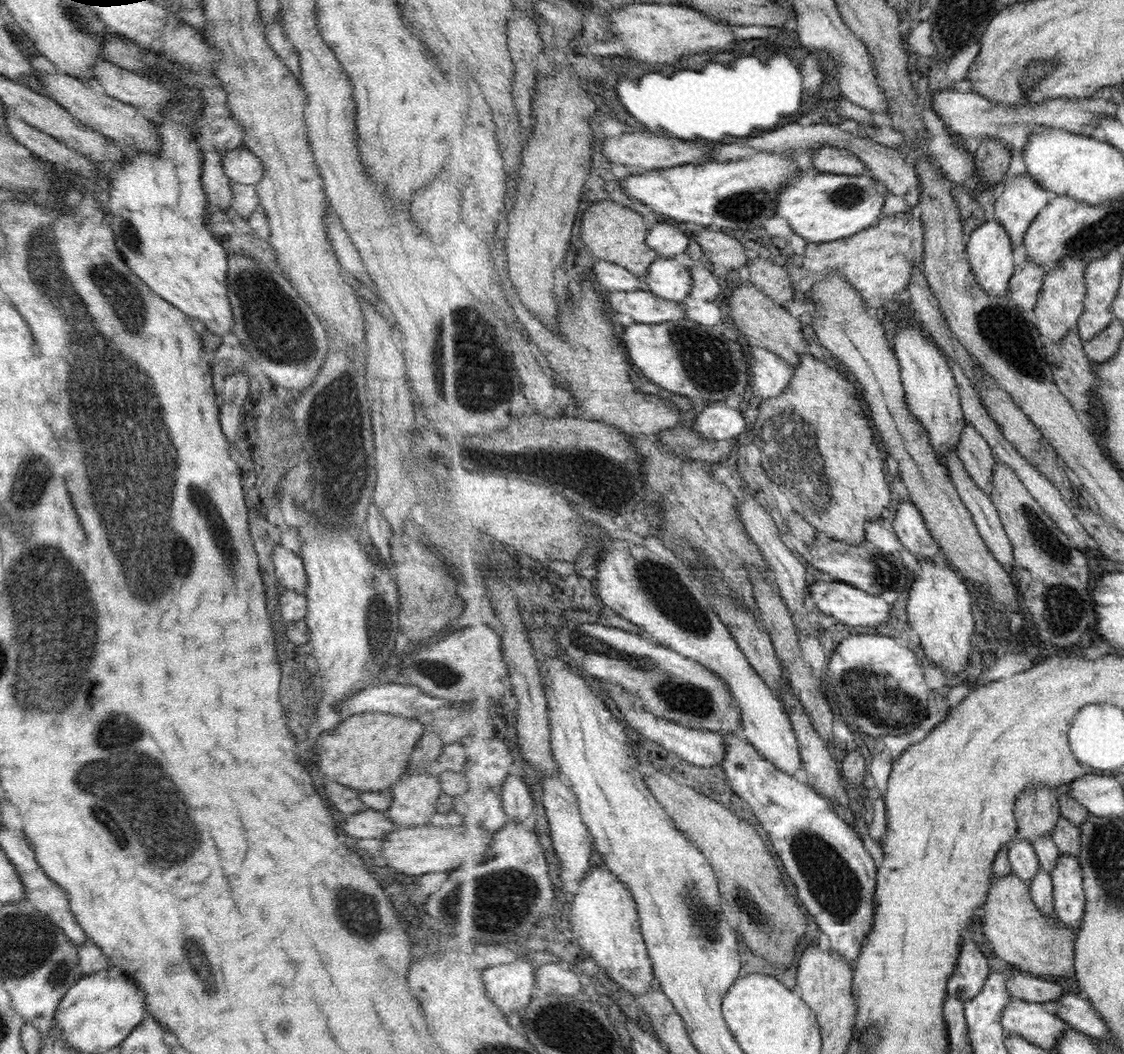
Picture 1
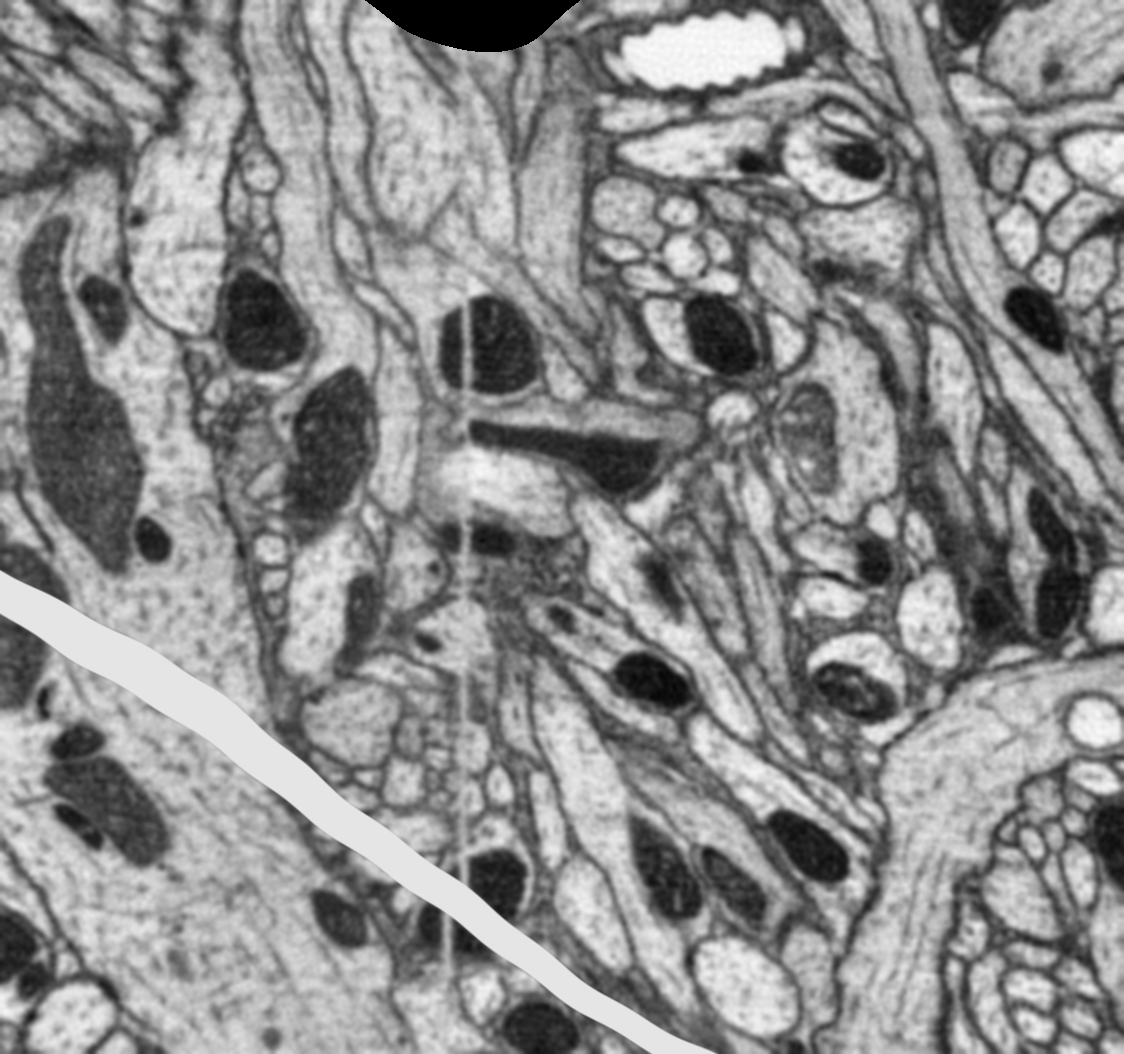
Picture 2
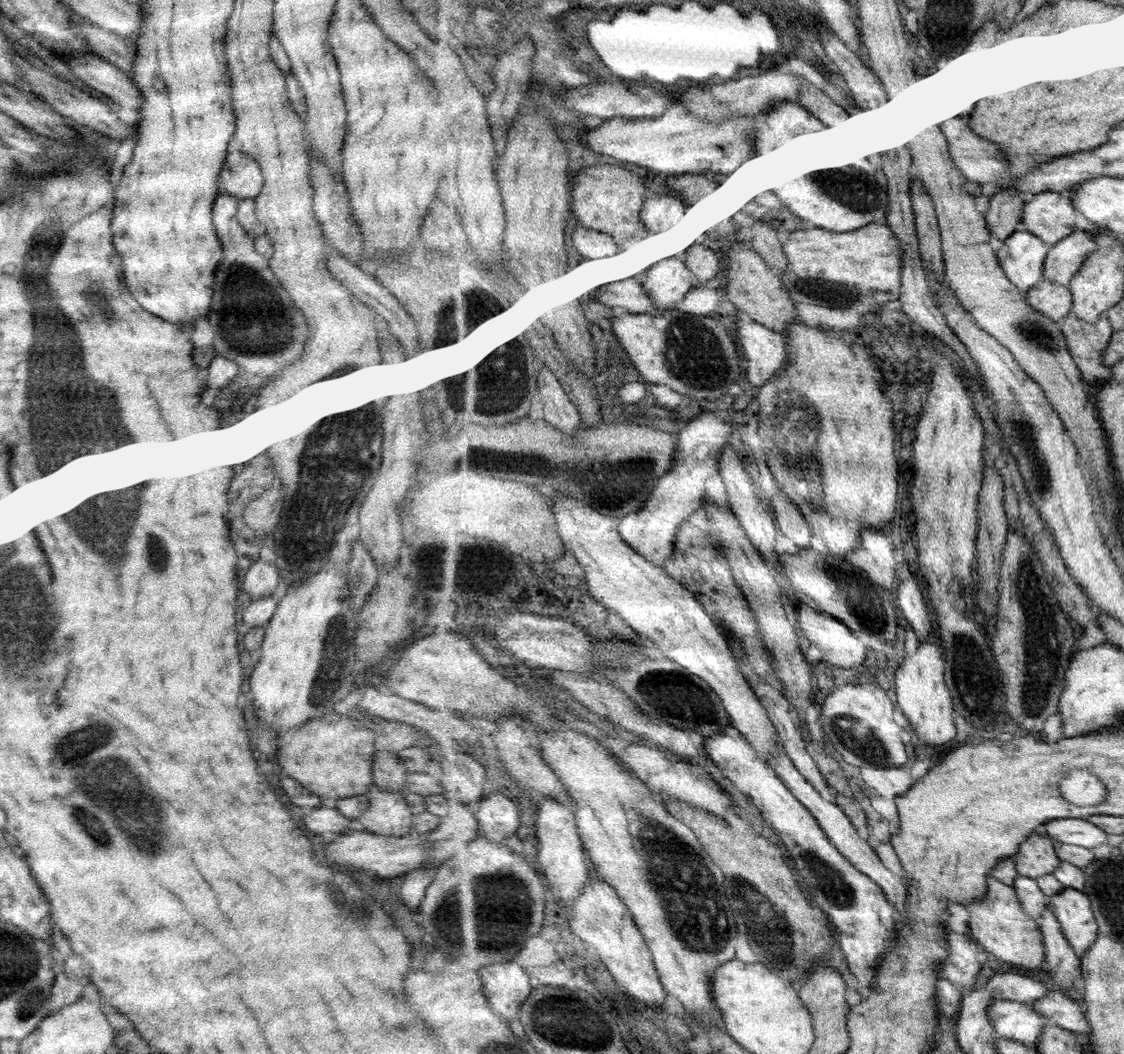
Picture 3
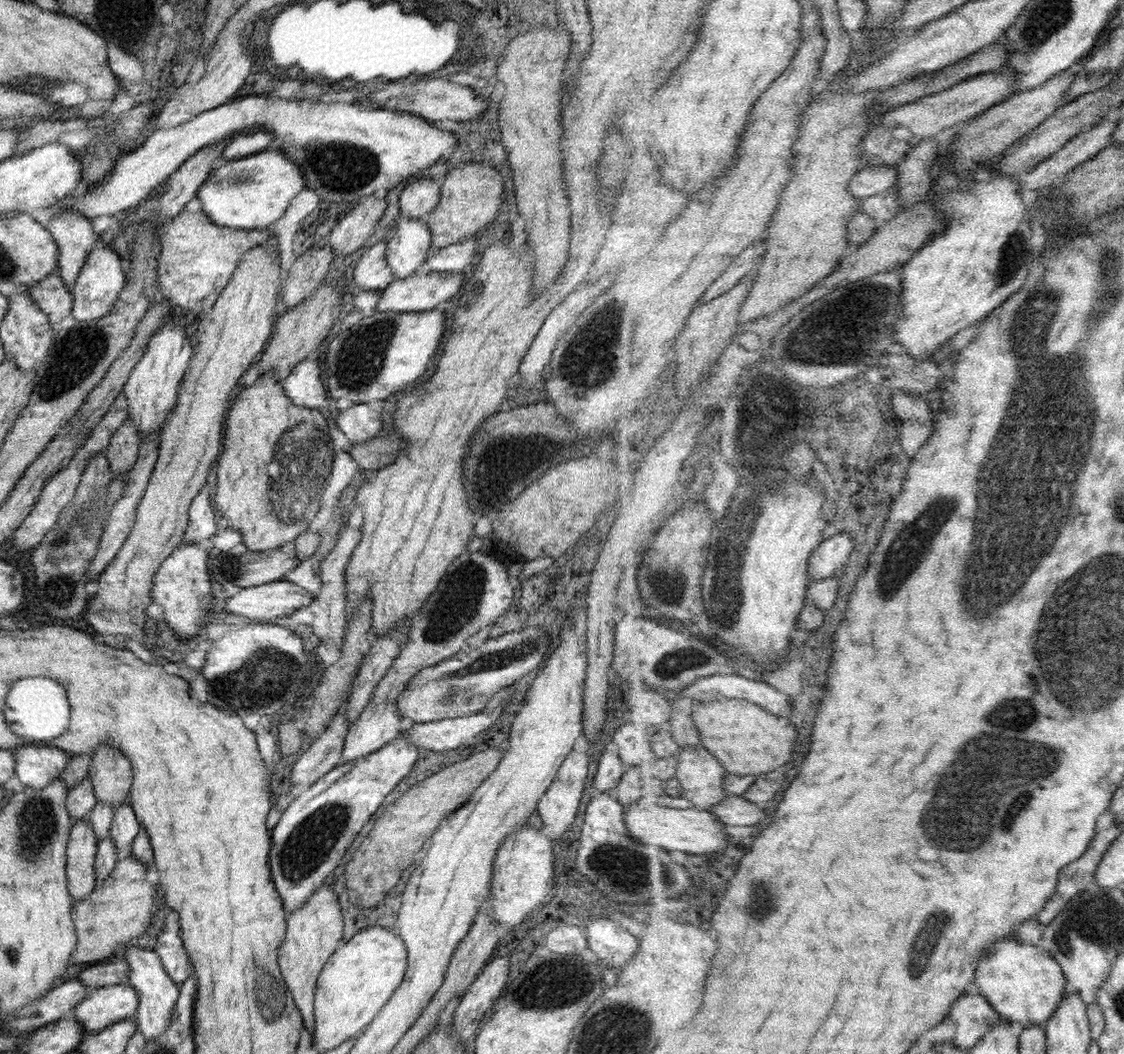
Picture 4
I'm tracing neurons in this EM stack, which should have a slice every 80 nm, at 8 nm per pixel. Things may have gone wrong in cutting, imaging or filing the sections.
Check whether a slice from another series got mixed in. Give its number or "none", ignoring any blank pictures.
none

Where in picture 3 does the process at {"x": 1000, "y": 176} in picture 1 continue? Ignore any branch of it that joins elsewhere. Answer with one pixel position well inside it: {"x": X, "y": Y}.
{"x": 1006, "y": 210}

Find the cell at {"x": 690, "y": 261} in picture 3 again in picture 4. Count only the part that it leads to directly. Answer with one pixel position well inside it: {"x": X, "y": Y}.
{"x": 369, "y": 271}

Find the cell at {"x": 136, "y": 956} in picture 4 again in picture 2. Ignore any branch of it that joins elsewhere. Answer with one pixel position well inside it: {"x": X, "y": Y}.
{"x": 985, "y": 999}

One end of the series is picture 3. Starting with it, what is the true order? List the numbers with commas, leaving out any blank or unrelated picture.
3, 2, 1, 4

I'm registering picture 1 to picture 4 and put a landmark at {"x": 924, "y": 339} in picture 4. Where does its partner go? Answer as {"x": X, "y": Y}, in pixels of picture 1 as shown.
{"x": 217, "y": 327}

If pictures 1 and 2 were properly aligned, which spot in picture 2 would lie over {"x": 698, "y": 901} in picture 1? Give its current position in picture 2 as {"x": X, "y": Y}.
{"x": 671, "y": 870}

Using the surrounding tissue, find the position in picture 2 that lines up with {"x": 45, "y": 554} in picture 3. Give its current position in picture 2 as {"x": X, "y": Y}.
{"x": 40, "y": 539}

